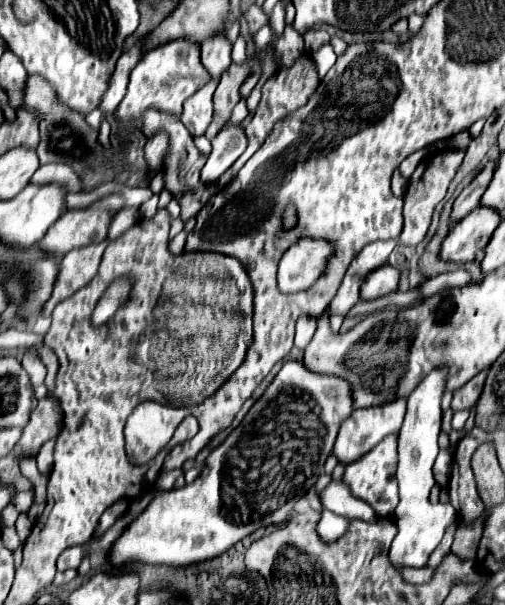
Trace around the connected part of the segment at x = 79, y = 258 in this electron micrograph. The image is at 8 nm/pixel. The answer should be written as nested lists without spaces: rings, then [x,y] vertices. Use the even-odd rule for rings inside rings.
[[[101,241],[101,243],[89,245],[89,247],[69,251],[65,257],[61,257],[59,273],[53,283],[51,297],[45,301],[45,305],[41,309],[43,315],[49,317],[61,299],[67,299],[69,295],[79,291],[83,285],[87,285],[89,279],[93,279],[93,275],[97,273],[97,267],[101,263],[101,255],[103,255],[105,247],[107,247],[107,241]]]

